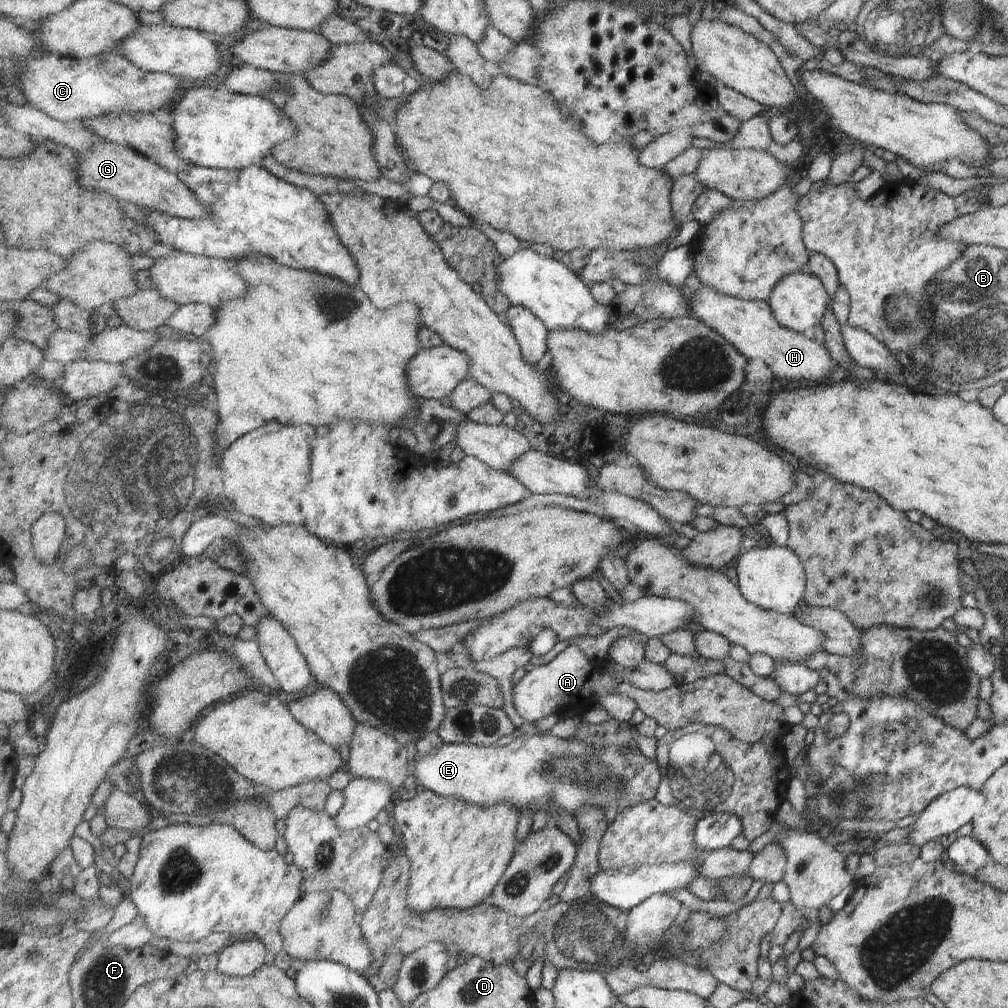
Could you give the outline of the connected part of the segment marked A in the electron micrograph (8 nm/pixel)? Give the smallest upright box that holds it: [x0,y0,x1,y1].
[514,645,639,723]

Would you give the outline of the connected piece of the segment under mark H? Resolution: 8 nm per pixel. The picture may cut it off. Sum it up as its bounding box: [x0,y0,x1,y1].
[687,284,835,383]

